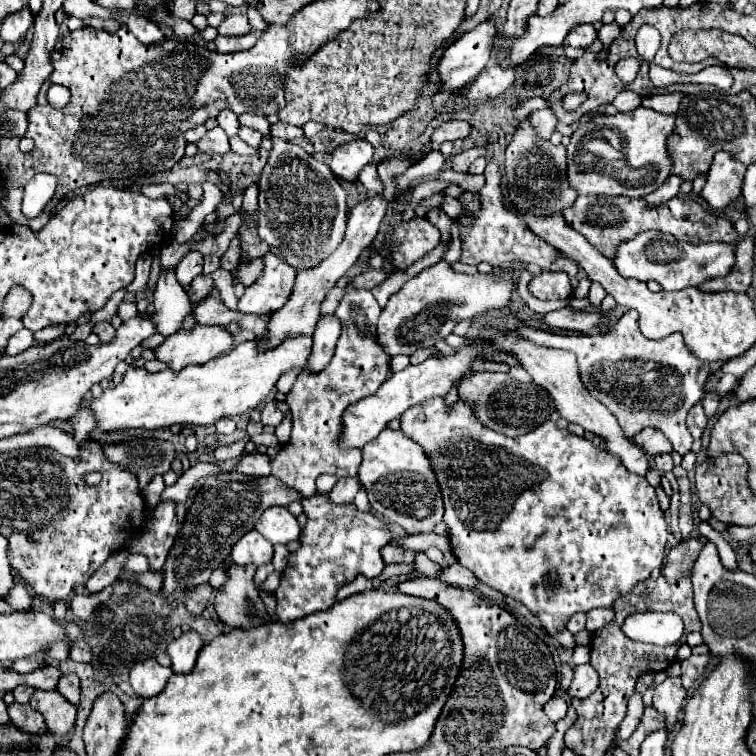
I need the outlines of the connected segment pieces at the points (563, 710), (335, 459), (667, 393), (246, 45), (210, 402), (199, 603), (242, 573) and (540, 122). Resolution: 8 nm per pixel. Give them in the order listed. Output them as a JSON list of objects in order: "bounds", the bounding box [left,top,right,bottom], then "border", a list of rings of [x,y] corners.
[{"bounds":[545,698,567,722],"border":[[[551,698],[547,704],[545,704],[545,714],[549,716],[551,722],[557,722],[561,720],[565,714],[567,714],[567,702],[563,698]]]},{"bounds":[271,290,389,498],"border":[[[369,290],[347,292],[335,310],[343,330],[331,362],[319,374],[303,370],[287,394],[287,404],[293,414],[293,432],[289,446],[271,458],[271,476],[281,480],[287,488],[297,490],[301,498],[311,498],[315,494],[315,480],[321,474],[331,474],[335,478],[355,476],[361,450],[339,450],[335,440],[341,430],[343,410],[349,404],[375,394],[389,376],[389,358],[375,342],[379,312],[381,308]]]},{"bounds":[513,310,723,454],"border":[[[635,310],[625,312],[607,334],[555,334],[535,328],[519,328],[513,334],[539,346],[575,352],[583,384],[619,420],[627,438],[647,426],[655,426],[663,430],[679,454],[691,450],[693,438],[685,426],[687,410],[703,398],[703,386],[709,372],[715,372],[723,362],[697,362],[687,354],[681,334],[671,334],[663,340],[647,340],[639,330]]]},{"bounds":[215,34,257,52],"border":[[[243,34],[243,36],[217,36],[215,38],[215,48],[217,52],[239,52],[239,50],[249,50],[251,46],[255,46],[257,36],[255,34]]]},{"bounds":[79,336,311,434],"border":[[[299,336],[289,338],[275,350],[267,352],[257,350],[257,340],[243,342],[225,356],[219,356],[199,366],[185,366],[181,372],[165,368],[161,372],[151,374],[145,368],[129,366],[121,384],[105,388],[101,398],[83,398],[79,410],[91,408],[97,430],[101,430],[103,434],[131,428],[155,430],[171,424],[215,424],[221,418],[241,416],[257,408],[257,404],[271,394],[277,378],[283,372],[291,370],[293,366],[305,366],[309,352],[311,336]]]},{"bounds":[185,584,211,616],"border":[[[209,584],[199,586],[199,590],[193,590],[193,592],[187,596],[187,602],[185,602],[189,614],[201,616],[201,612],[205,610],[205,606],[207,606],[207,602],[209,602],[209,596],[211,596],[211,586],[209,586]]]},{"bounds":[215,566,265,628],"border":[[[227,566],[227,582],[215,594],[215,612],[225,626],[255,628],[265,622],[265,606],[253,584],[253,566]]]},{"bounds":[530,108,557,140],"border":[[[547,108],[535,110],[531,113],[530,119],[537,136],[549,140],[557,126],[557,118],[553,116],[553,112]]]}]

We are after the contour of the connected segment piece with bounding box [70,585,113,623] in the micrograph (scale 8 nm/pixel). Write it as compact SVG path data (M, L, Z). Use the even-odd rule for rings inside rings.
M109 585L90 596L74 595L70 601L73 614L82 622L87 623L94 608L99 604L104 604L110 598L112 591L113 586Z

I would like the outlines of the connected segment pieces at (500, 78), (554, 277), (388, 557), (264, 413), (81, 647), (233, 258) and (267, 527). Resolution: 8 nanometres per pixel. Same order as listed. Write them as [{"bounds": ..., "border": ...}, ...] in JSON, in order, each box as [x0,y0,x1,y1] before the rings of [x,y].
[{"bounds":[463,62,515,102],"border":[[[491,62],[491,66],[487,66],[479,78],[463,92],[463,96],[469,102],[477,102],[477,100],[487,100],[487,98],[497,98],[501,92],[505,92],[515,80],[515,72],[513,70],[499,70],[499,66],[495,66]]]},{"bounds":[529,272,571,300],"border":[[[543,272],[533,276],[529,292],[539,300],[559,300],[571,294],[571,280],[563,272]]]},{"bounds":[381,546,415,564],"border":[[[385,546],[381,550],[381,556],[383,556],[385,564],[413,564],[415,552],[401,550],[401,548],[395,548],[395,546]]]},{"bounds":[261,400,283,426],"border":[[[271,400],[269,404],[265,404],[265,408],[261,410],[261,422],[265,426],[279,426],[283,420],[283,412],[275,406],[275,402]]]},{"bounds":[69,640,91,662],"border":[[[77,640],[77,642],[71,646],[69,654],[71,654],[71,658],[73,658],[75,662],[91,662],[91,650],[89,650],[89,646],[87,646],[85,642],[81,642],[81,640]]]},{"bounds":[221,238,239,272],"border":[[[233,238],[226,252],[226,259],[221,259],[221,267],[233,272],[239,266],[239,240]]]},{"bounds":[255,506,299,544],"border":[[[271,506],[267,508],[259,522],[255,524],[255,530],[261,532],[269,542],[273,544],[289,544],[299,538],[299,522],[293,514],[287,512],[287,508]]]}]

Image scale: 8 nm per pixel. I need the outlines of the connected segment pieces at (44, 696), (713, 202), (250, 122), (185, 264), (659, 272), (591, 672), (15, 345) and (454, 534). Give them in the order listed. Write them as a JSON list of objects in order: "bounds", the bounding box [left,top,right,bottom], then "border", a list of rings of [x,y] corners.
[{"bounds":[29,690,77,736],"border":[[[37,690],[31,696],[29,704],[31,704],[31,708],[35,708],[37,712],[43,714],[49,732],[55,736],[67,734],[75,724],[77,708],[71,702],[67,702],[57,690],[53,690],[53,692]]]},{"bounds":[701,152,747,210],"border":[[[717,152],[713,164],[707,172],[707,184],[701,192],[701,198],[711,210],[723,210],[739,198],[739,186],[743,182],[747,166],[735,162],[731,156]]]},{"bounds":[239,114,269,136],"border":[[[241,114],[239,122],[241,122],[241,126],[259,130],[263,136],[269,136],[269,124],[267,124],[265,116],[259,116],[259,114]]]},{"bounds":[175,252,203,288],"border":[[[189,252],[181,258],[181,262],[175,266],[175,278],[177,282],[187,288],[195,276],[203,272],[203,256],[199,252]]]},{"bounds":[613,230,735,290],"border":[[[657,230],[641,232],[633,240],[621,242],[619,250],[613,256],[613,266],[623,278],[635,278],[641,282],[655,280],[663,286],[663,290],[683,290],[687,286],[697,286],[707,278],[723,276],[733,266],[733,250],[735,244],[699,244],[691,246],[687,242],[675,240],[671,234],[663,234]]]},{"bounds":[569,664,599,698],"border":[[[589,664],[575,666],[575,676],[573,676],[573,682],[571,682],[571,688],[569,688],[569,696],[587,698],[597,688],[599,688],[599,674],[595,672],[595,668],[589,666]]]},{"bounds":[5,328,33,354],"border":[[[21,328],[19,332],[15,332],[15,336],[9,340],[9,346],[5,350],[5,354],[19,354],[23,350],[27,350],[29,346],[33,346],[33,332],[27,328]]]},{"bounds":[399,398,669,636],"border":[[[431,398],[427,402],[421,402],[419,406],[405,410],[399,420],[401,420],[401,432],[425,450],[425,454],[431,462],[431,468],[437,474],[437,482],[439,482],[439,488],[443,494],[443,506],[445,506],[443,522],[449,528],[451,550],[453,550],[455,558],[459,560],[459,564],[469,568],[475,574],[475,578],[481,580],[483,584],[487,584],[487,586],[499,590],[501,594],[511,596],[517,602],[525,604],[539,618],[543,630],[549,636],[555,636],[557,632],[565,630],[567,620],[577,612],[589,612],[595,606],[605,606],[605,608],[613,606],[615,598],[619,598],[625,592],[631,592],[635,582],[647,580],[651,570],[663,566],[665,542],[667,542],[669,530],[667,530],[665,514],[663,514],[659,500],[655,496],[655,488],[647,482],[647,478],[629,472],[623,466],[623,462],[619,462],[619,458],[615,458],[607,450],[597,448],[591,440],[585,440],[581,436],[573,436],[573,434],[569,434],[569,430],[559,430],[559,426],[553,420],[547,420],[545,424],[535,428],[533,432],[527,432],[525,436],[507,438],[507,436],[497,434],[497,432],[489,430],[487,426],[483,426],[479,422],[479,418],[475,416],[473,404],[457,400],[455,404],[447,406],[445,398]]]}]

